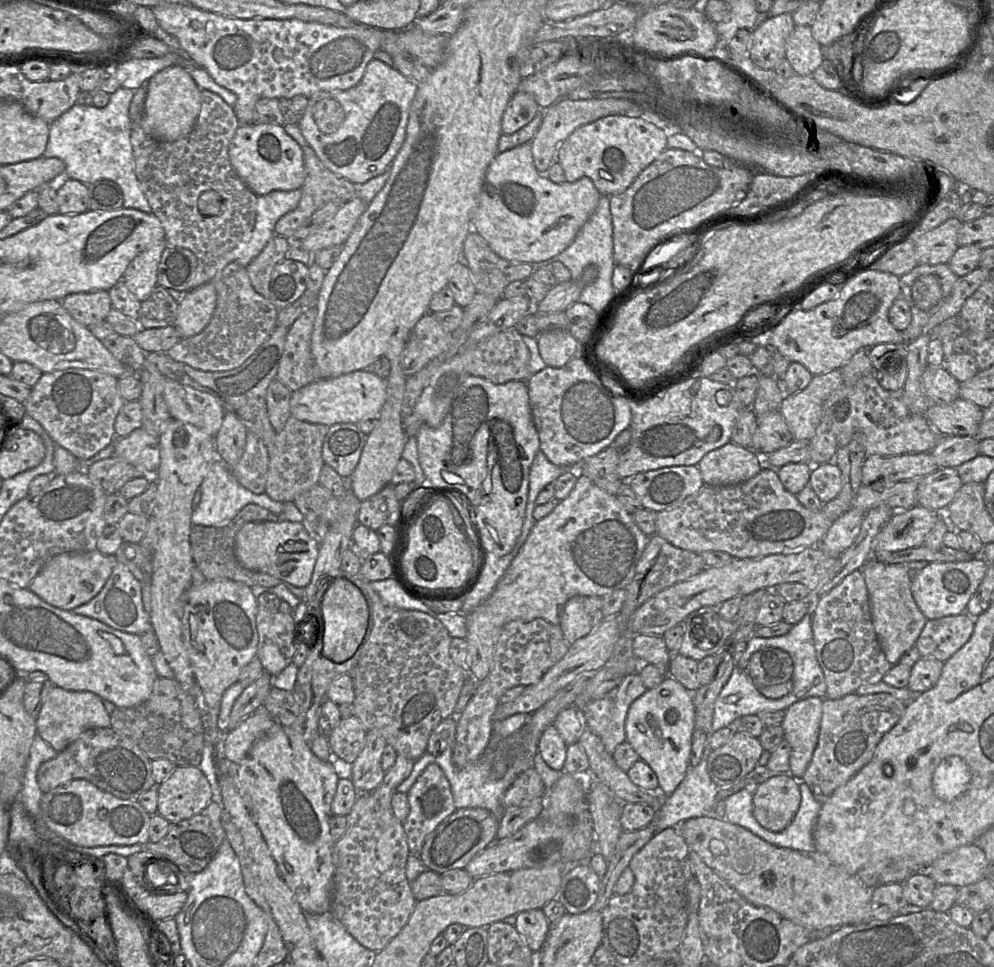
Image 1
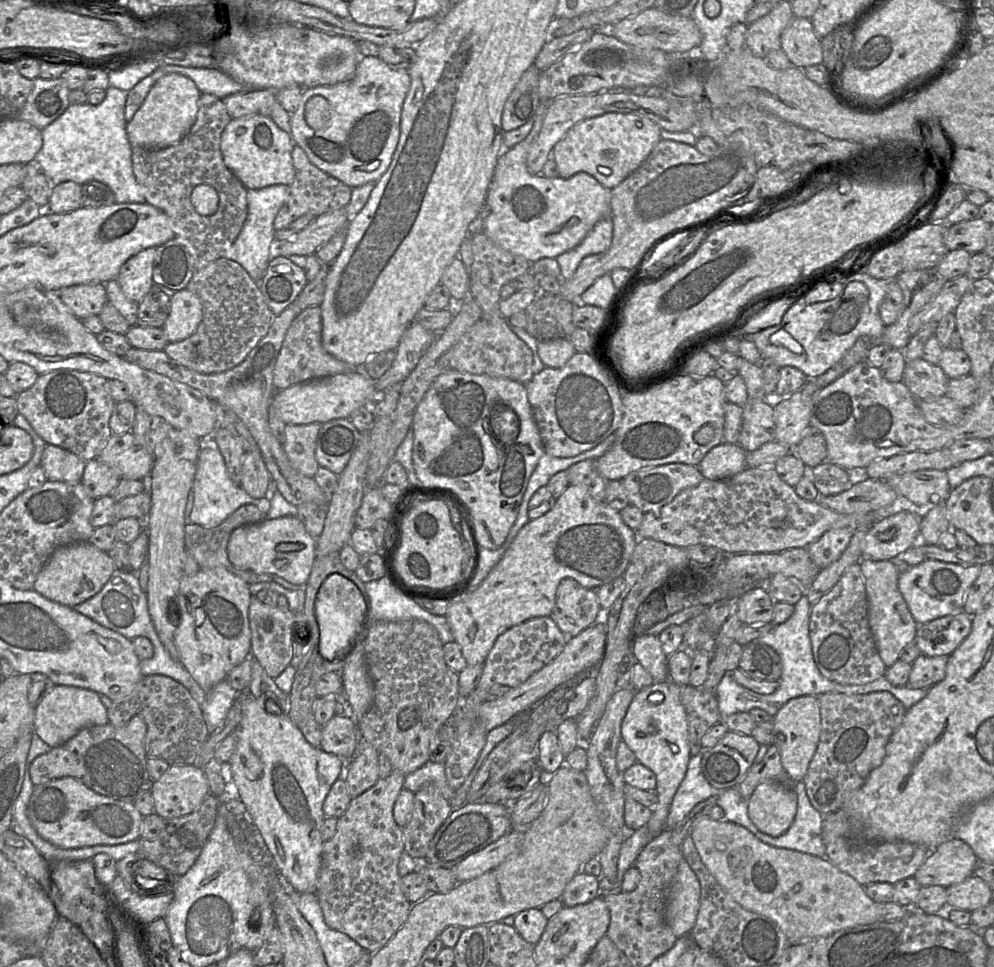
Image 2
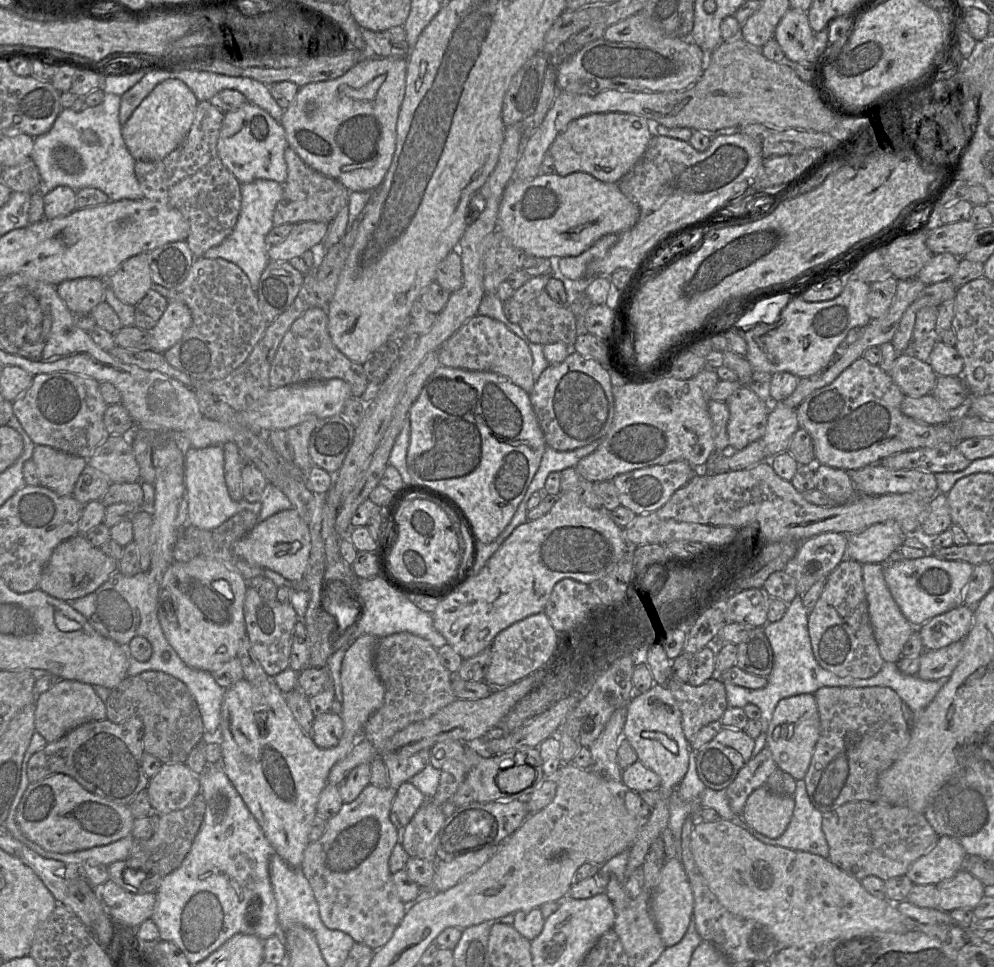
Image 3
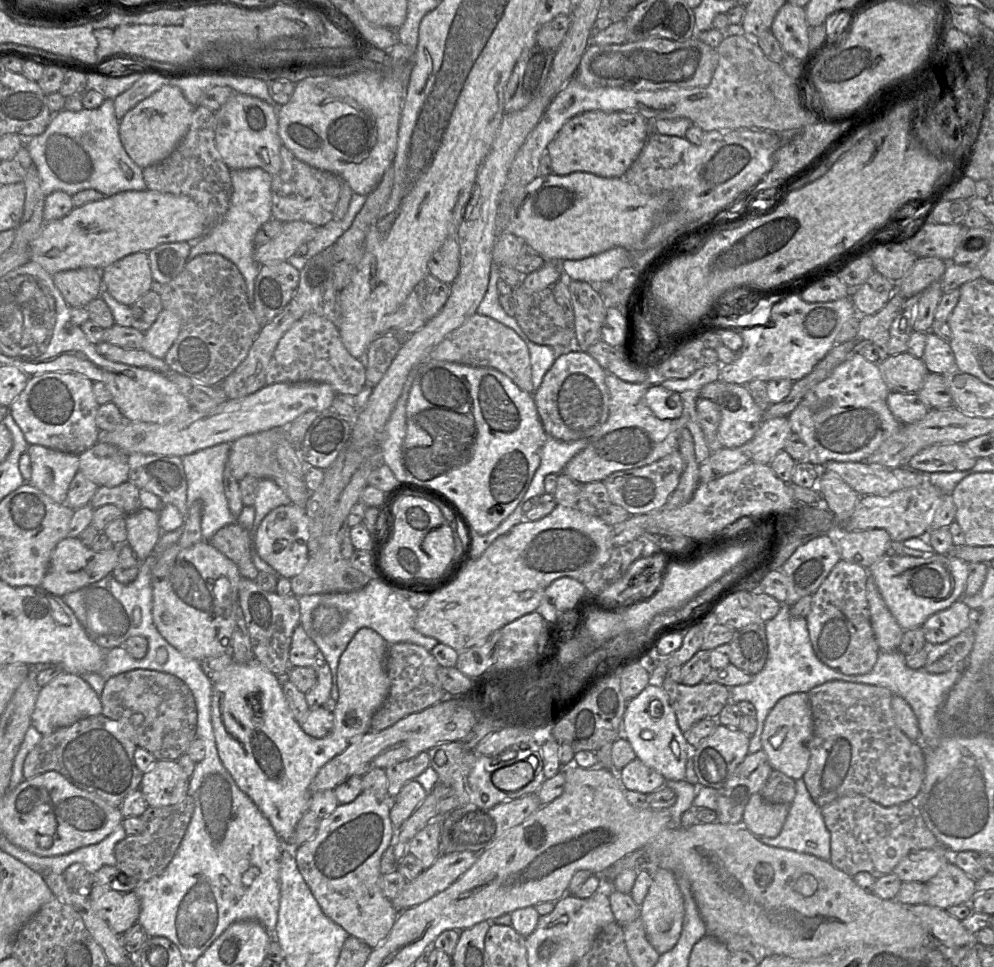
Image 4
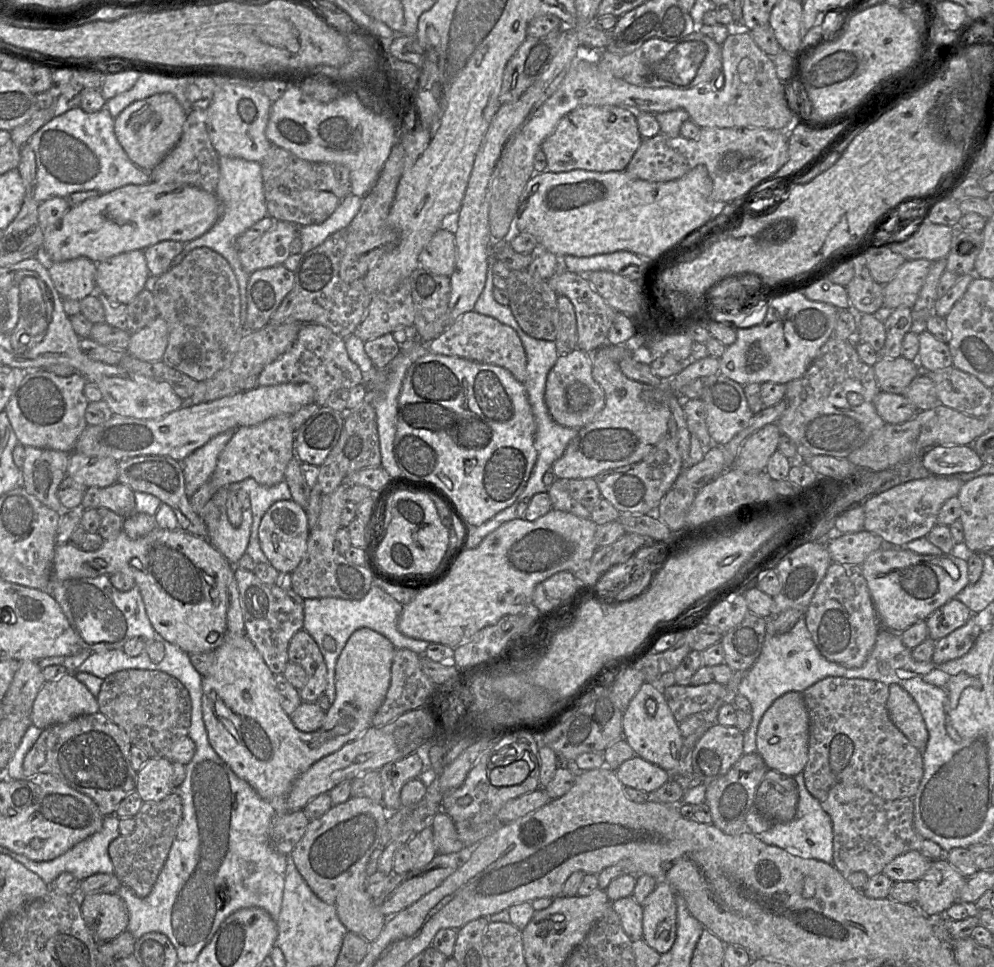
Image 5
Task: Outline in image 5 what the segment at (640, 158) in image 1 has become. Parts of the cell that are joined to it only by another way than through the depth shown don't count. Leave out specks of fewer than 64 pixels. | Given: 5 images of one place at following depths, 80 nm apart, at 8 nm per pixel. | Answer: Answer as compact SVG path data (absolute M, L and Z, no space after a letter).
M584 106L565 115L554 132L542 143L547 158L547 171L569 172L575 169L597 172L625 171L643 138L636 114L623 107Z

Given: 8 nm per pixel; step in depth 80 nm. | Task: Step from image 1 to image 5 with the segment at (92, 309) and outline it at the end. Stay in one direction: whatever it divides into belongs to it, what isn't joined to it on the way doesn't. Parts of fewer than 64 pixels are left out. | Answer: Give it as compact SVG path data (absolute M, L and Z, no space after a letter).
M78 257L61 262L49 262L47 268L62 299L80 301L97 291L97 266L88 258Z

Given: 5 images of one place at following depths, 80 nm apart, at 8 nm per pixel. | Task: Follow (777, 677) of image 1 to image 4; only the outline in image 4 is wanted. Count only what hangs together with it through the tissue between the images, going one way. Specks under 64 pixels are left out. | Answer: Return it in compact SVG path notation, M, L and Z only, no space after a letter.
M765 622L735 629L729 645L730 663L747 674L756 675L764 668L768 656Z

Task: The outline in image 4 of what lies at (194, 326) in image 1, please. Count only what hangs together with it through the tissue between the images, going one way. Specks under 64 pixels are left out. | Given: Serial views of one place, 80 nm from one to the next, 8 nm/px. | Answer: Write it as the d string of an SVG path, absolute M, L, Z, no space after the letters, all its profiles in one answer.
M163 309L151 327L144 332L141 349L163 359L178 337L181 326L181 319L176 313Z

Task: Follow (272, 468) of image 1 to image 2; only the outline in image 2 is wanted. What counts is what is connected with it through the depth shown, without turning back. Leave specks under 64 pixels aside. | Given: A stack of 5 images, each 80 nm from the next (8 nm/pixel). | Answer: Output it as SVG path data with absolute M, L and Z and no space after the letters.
M321 423L286 425L283 449L291 464L303 475L314 478L319 464L315 457Z

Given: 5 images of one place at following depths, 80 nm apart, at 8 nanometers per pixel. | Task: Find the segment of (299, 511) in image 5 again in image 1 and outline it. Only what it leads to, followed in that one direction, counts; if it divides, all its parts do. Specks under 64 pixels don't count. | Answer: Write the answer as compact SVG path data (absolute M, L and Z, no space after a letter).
M258 521L244 524L235 536L234 552L246 569L272 575L283 582L306 588L312 578L319 554L319 544L308 534L302 523Z

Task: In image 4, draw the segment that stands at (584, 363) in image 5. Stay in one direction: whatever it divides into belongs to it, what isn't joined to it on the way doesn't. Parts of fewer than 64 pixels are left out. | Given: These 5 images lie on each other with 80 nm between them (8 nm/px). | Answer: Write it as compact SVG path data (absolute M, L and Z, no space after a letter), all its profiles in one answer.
M571 349L557 357L545 373L533 399L548 437L572 442L593 436L609 414L606 371L586 351Z

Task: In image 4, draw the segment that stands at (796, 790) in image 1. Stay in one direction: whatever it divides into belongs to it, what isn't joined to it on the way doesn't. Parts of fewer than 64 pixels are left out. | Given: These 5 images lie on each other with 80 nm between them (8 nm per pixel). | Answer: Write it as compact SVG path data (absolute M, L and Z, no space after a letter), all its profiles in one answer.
M754 793L745 806L742 825L754 835L774 838L781 832L789 810L789 804L770 803Z

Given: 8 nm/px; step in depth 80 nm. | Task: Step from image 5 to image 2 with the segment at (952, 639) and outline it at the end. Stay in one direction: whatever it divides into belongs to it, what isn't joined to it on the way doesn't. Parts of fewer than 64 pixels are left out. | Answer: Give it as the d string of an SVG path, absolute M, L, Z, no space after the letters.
M920 654L912 663L907 686L912 689L929 689L946 675L949 656L928 657Z

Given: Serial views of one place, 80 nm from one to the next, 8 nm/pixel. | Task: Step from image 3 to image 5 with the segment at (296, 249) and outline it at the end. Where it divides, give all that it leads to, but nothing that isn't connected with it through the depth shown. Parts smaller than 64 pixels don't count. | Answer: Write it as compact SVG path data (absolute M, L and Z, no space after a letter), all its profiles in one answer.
M277 220L259 240L239 252L243 269L248 273L283 265L291 255L290 245L299 237L299 227L294 223Z

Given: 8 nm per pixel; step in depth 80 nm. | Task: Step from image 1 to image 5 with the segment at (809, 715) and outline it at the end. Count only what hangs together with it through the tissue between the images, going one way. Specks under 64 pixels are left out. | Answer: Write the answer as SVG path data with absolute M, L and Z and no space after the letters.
M787 692L764 713L757 729L757 752L770 770L794 777L808 761L809 715L801 692Z

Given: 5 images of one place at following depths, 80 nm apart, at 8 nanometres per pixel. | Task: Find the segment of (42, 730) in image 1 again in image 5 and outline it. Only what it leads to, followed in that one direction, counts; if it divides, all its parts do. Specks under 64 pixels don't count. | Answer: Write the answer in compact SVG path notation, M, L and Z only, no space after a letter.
M67 671L57 679L44 682L32 705L31 722L44 730L98 711L97 698L74 673Z

